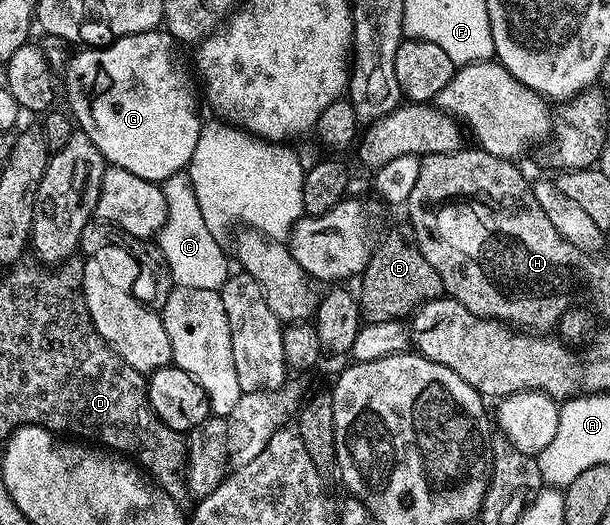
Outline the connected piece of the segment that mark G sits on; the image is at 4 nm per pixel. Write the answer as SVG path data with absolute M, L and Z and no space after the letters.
M164 29L118 36L111 42L98 51L81 51L68 60L63 70L64 106L110 166L127 169L143 180L163 183L188 166L203 126L189 69L176 39Z

